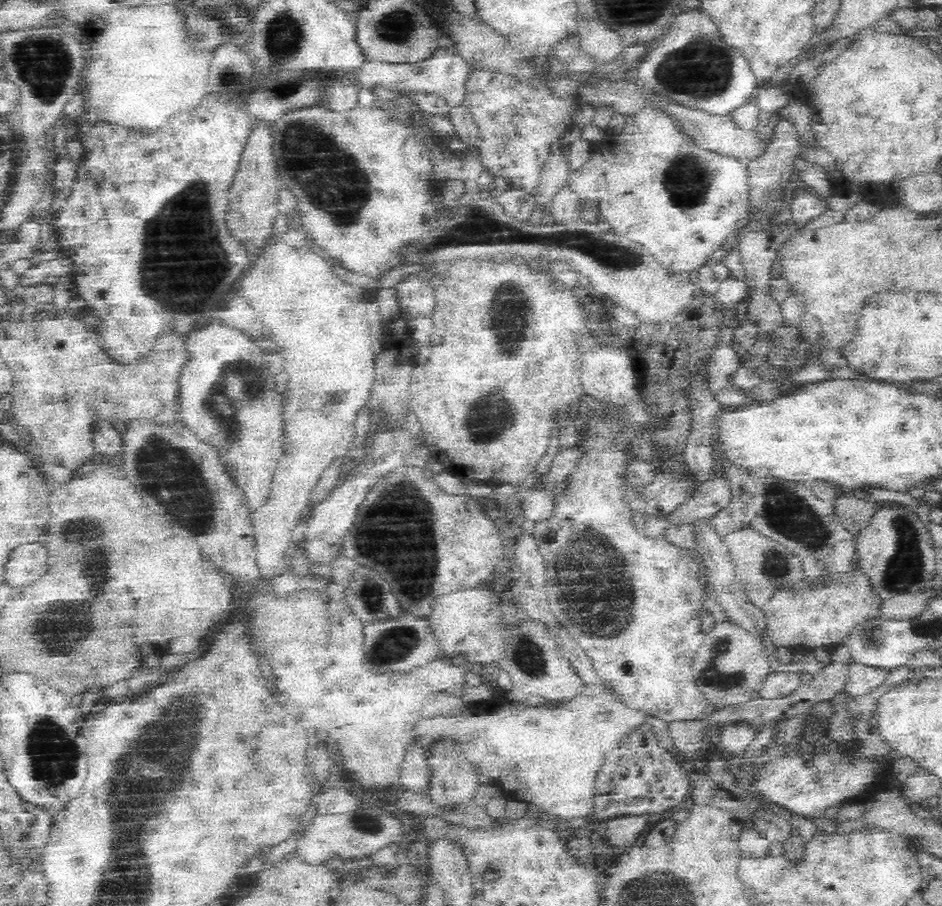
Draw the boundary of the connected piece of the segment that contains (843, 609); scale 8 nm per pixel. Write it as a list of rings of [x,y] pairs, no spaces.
[[[854,567],[842,573],[826,572],[812,582],[812,586],[818,588],[802,588],[798,592],[776,590],[761,607],[766,619],[766,630],[776,648],[797,646],[805,653],[811,647],[842,644],[857,624],[880,616],[882,600],[874,592],[868,575],[860,568]]]

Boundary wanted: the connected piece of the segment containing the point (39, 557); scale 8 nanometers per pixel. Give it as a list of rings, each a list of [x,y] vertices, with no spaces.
[[[40,542],[22,544],[12,550],[10,562],[6,564],[6,582],[12,586],[32,584],[40,574],[46,572],[48,548]]]

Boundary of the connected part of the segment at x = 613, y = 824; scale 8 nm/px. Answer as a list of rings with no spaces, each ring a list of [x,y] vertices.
[[[636,814],[608,819],[606,826],[607,848],[618,848],[618,852],[642,840],[646,833],[650,814]]]

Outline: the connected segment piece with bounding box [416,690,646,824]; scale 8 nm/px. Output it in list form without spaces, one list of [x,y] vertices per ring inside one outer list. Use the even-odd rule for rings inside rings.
[[[599,690],[562,702],[558,708],[530,708],[528,704],[512,708],[505,698],[479,696],[466,699],[463,708],[464,712],[460,710],[456,716],[420,720],[416,724],[419,744],[428,751],[436,738],[455,736],[466,748],[466,758],[478,764],[479,775],[492,778],[498,788],[510,792],[506,796],[534,802],[568,824],[591,814],[594,780],[604,754],[646,718],[646,713],[628,707],[614,693]],[[478,716],[486,720],[476,724]]]

